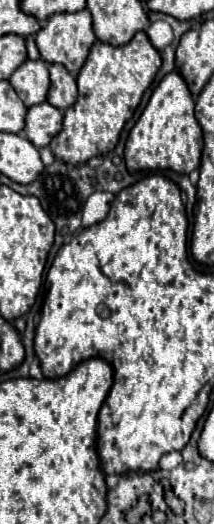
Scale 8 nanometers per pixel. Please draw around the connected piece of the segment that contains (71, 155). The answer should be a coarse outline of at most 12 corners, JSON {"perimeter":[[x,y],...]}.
{"perimeter":[[145,32],[95,42],[49,144],[75,166],[111,152],[161,56]]}

